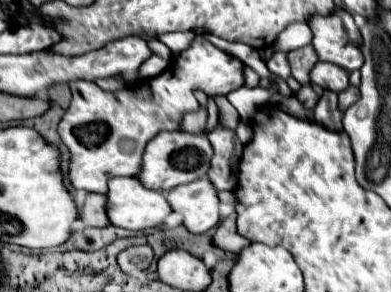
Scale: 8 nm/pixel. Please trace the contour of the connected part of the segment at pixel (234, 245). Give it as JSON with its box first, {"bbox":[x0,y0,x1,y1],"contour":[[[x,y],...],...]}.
{"bbox":[213,212,251,252],"contour":[[[233,212],[231,216],[227,216],[227,218],[219,224],[217,232],[213,234],[213,242],[215,242],[219,248],[229,250],[229,252],[241,252],[245,246],[251,244],[249,240],[245,240],[245,238],[237,232],[237,214],[235,214],[235,212]]]}

